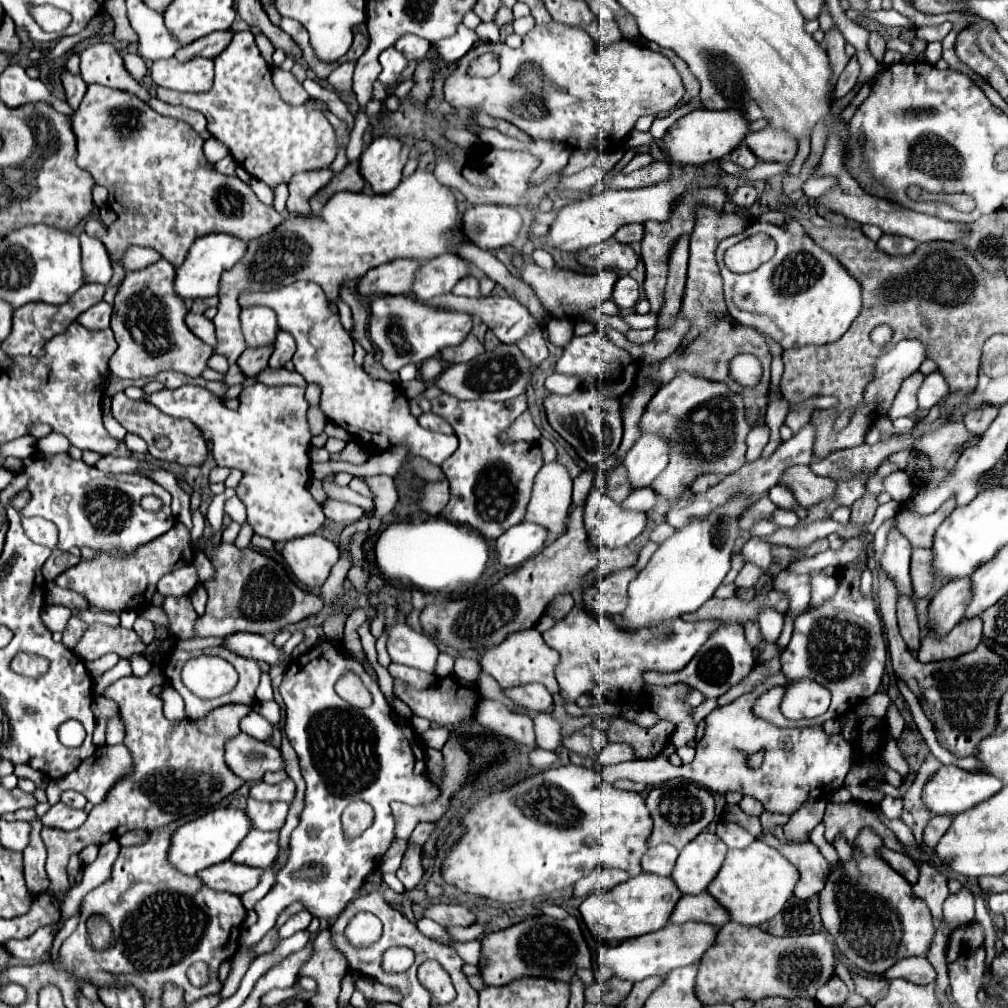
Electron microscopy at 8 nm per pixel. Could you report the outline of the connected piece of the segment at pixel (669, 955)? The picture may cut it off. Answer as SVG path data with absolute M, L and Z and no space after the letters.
M686 922L686 924L666 924L654 934L642 934L642 938L628 938L616 946L610 946L604 954L604 964L614 970L614 976L638 982L648 976L666 976L670 970L680 966L690 966L702 958L702 954L714 946L716 930L710 924Z

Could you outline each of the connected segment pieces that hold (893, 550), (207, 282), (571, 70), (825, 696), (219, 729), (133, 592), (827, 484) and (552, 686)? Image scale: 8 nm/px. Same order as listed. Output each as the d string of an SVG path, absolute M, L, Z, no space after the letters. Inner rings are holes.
M890 530L880 566L896 582L900 594L912 594L912 588L910 588L910 552L912 552L912 546L910 546L910 542L906 542L902 532Z
M208 234L198 238L190 254L186 256L186 262L182 262L180 268L176 268L176 280L174 280L174 292L182 300L196 300L196 298L208 298L218 294L220 286L220 274L224 270L230 270L242 256L246 254L246 242L230 236L230 234Z
M554 20L548 22L546 26L534 26L534 28L524 36L524 42L522 42L520 48L510 48L510 46L506 46L504 42L498 42L498 44L486 42L486 44L480 44L478 48L472 48L470 54L464 54L464 56L458 60L454 72L452 72L452 74L446 78L446 82L444 82L444 100L446 100L452 108L456 108L456 110L468 110L468 112L482 110L482 112L486 112L486 114L490 114L490 116L494 116L494 118L502 118L502 120L506 120L506 122L518 126L522 132L526 132L526 134L532 136L532 138L566 142L566 144L570 144L570 146L574 148L586 149L594 147L597 150L600 150L600 142L602 141L603 144L604 139L609 139L609 141L625 140L626 136L632 132L632 128L634 128L634 124L636 124L636 120L638 120L640 116L644 116L644 114L668 112L668 110L676 108L676 104L682 102L684 92L686 92L686 90L684 90L684 84L682 84L682 80L680 80L680 76L678 76L674 64L672 64L664 54L652 52L650 48L644 48L644 46L638 46L638 44L632 42L632 40L618 40L618 42L614 42L614 44L602 46L602 44L598 44L588 32L584 32L582 28L578 28L578 26L562 26L560 22L554 22ZM484 52L496 52L496 54L500 56L500 70L498 70L494 76L490 76L490 78L470 78L470 76L466 76L468 64L470 64L474 58L478 58L480 54L484 54Z
M782 672L770 674L758 684L752 692L740 696L730 706L716 708L706 718L706 732L696 748L696 758L690 764L672 766L664 756L652 760L632 760L614 766L604 766L600 770L606 782L616 782L620 778L630 778L644 784L662 784L670 778L688 778L702 788L708 788L716 794L726 794L738 790L746 796L752 796L762 802L762 806L772 814L794 814L806 800L806 796L820 796L820 792L830 792L842 788L844 778L852 765L852 745L842 740L842 734L828 736L822 724L806 728L778 728L766 720L760 720L752 714L752 704L758 696L776 686L786 686L782 700L782 712L788 718L816 718L824 714L830 706L830 690L818 686L804 678L802 682L788 682ZM754 752L764 752L760 768L752 770L746 764L746 758Z
M152 668L148 676L128 676L112 682L102 696L114 700L120 708L120 718L126 726L124 746L134 756L134 770L126 774L110 794L106 802L96 804L88 820L70 834L60 834L56 828L42 828L42 838L48 848L46 874L50 878L48 892L62 896L70 890L70 882L62 878L70 856L82 848L94 844L102 846L108 840L120 838L130 830L156 830L188 814L202 814L212 810L222 798L238 790L244 780L238 778L224 762L224 742L240 734L238 722L252 708L244 704L226 704L214 708L212 714L200 720L168 720L162 712L162 698L152 694L152 686L162 684L164 674L160 668Z
M176 522L170 532L162 534L154 542L148 542L146 546L140 546L134 556L128 558L112 558L110 554L98 552L94 560L86 562L82 560L74 568L68 568L62 572L54 584L62 588L70 588L90 602L90 606L98 610L108 610L108 612L122 612L122 610L140 610L150 606L152 594L156 592L158 580L174 570L174 566L182 560L182 550L188 546L188 562L192 562L192 548L190 548L190 532L182 522Z
M794 466L786 468L778 480L778 484L792 490L792 494L798 498L800 506L808 508L830 494L834 494L834 482L830 478L816 476L808 466Z
M534 628L530 630L522 630L518 634L510 634L510 638L506 638L506 642L486 650L482 654L480 666L486 674L490 674L502 688L512 688L512 686L524 686L524 684L532 684L532 682L540 682L544 684L552 694L558 694L558 682L554 678L554 650L550 646L546 646L546 642L542 640L542 634L538 634Z

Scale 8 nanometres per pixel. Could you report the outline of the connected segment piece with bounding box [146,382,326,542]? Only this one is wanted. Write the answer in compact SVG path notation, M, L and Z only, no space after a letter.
M252 382L240 392L238 410L224 406L222 398L202 386L180 386L176 390L162 388L146 402L154 404L168 416L188 418L210 442L210 452L218 466L238 468L244 472L236 492L248 512L248 524L254 534L274 542L288 542L314 534L326 520L322 506L308 492L310 482L310 430L306 422L308 402L300 386L266 386Z

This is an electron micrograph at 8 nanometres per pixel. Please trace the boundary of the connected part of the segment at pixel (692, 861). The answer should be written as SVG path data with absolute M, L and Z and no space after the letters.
M702 832L680 852L670 878L682 894L700 894L720 872L726 850L716 834Z

